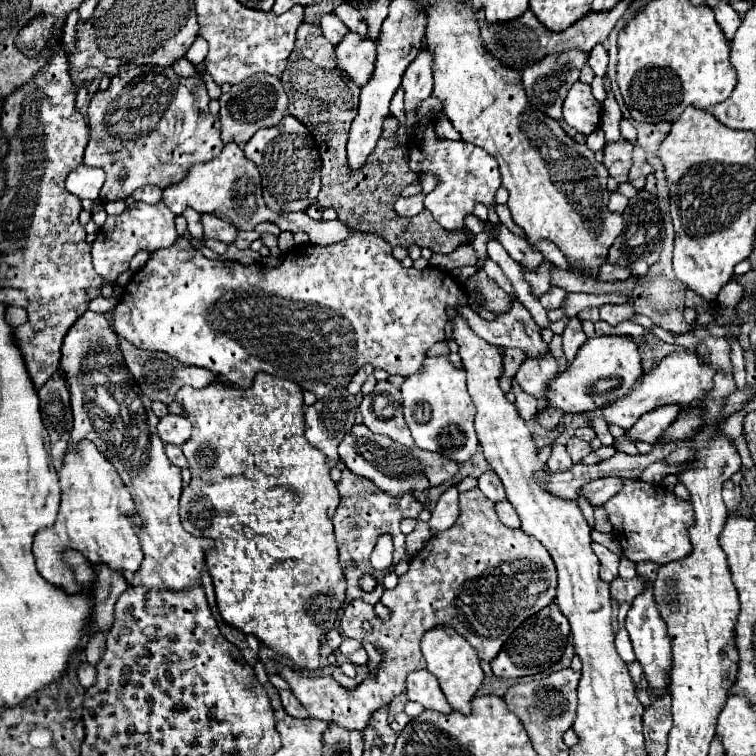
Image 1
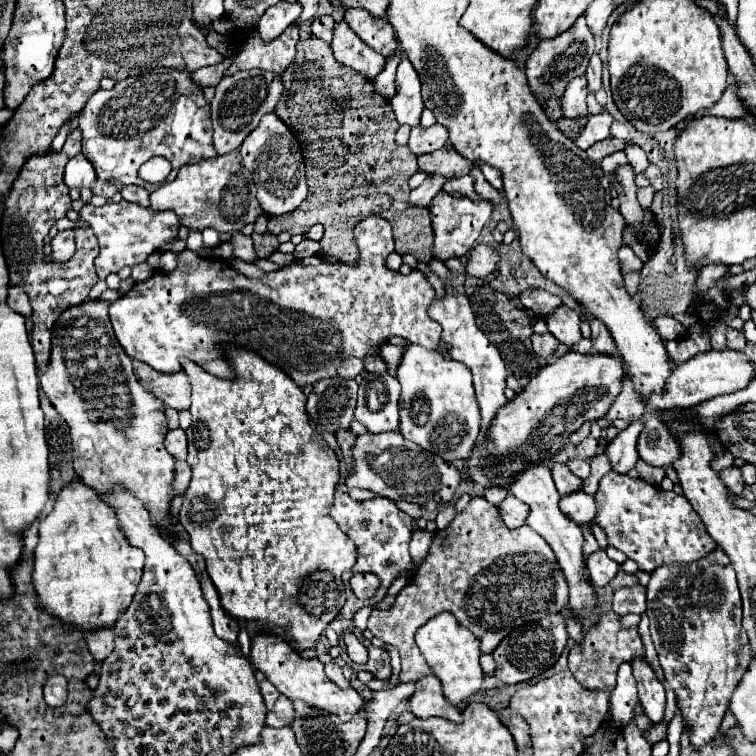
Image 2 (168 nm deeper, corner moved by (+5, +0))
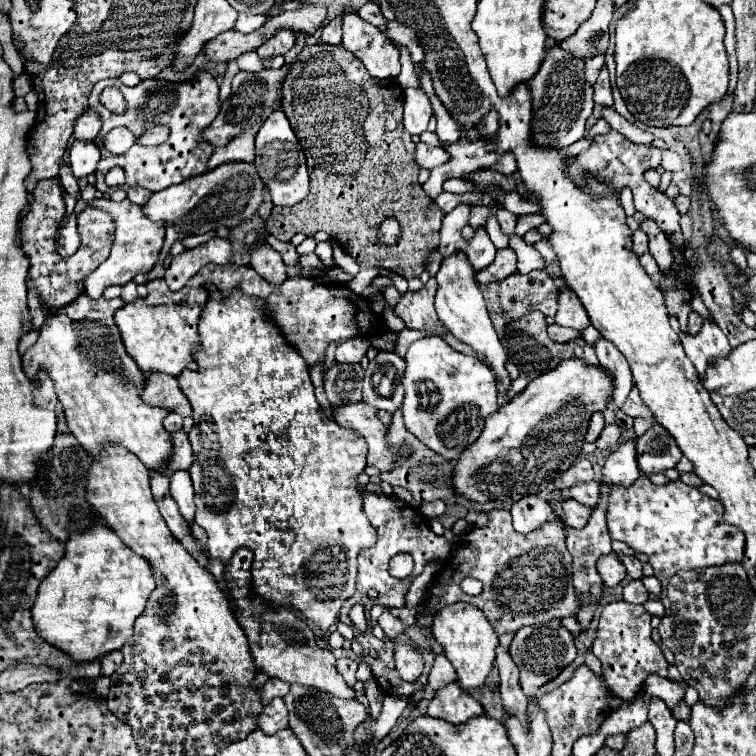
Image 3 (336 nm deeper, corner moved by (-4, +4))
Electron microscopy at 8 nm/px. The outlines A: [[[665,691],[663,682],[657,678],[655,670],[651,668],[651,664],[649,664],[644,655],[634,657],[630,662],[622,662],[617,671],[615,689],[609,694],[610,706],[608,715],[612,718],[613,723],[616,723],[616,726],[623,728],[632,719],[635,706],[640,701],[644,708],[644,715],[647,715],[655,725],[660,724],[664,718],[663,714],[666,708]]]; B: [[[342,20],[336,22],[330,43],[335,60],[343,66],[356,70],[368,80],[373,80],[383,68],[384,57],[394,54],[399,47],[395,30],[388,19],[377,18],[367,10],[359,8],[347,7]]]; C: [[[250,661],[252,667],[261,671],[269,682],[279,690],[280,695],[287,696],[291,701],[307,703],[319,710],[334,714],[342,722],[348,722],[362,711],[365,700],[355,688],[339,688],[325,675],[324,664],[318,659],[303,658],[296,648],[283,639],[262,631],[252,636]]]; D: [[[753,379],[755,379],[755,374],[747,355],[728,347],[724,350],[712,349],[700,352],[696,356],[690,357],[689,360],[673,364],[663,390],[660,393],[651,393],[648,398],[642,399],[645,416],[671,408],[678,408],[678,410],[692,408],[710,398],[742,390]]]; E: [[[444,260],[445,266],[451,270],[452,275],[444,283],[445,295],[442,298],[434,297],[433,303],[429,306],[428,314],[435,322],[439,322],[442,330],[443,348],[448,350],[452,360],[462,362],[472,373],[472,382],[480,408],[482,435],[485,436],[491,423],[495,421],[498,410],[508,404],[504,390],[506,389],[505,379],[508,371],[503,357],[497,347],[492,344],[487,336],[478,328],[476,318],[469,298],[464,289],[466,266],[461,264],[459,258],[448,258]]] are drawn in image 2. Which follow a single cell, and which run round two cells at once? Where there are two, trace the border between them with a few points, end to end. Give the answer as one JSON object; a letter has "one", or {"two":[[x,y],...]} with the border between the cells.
{"A":{"two":[[630,662],[635,681],[638,700]]},"B":{"two":[[343,21],[363,40],[383,57]]},"C":"one","D":"one","E":"one"}

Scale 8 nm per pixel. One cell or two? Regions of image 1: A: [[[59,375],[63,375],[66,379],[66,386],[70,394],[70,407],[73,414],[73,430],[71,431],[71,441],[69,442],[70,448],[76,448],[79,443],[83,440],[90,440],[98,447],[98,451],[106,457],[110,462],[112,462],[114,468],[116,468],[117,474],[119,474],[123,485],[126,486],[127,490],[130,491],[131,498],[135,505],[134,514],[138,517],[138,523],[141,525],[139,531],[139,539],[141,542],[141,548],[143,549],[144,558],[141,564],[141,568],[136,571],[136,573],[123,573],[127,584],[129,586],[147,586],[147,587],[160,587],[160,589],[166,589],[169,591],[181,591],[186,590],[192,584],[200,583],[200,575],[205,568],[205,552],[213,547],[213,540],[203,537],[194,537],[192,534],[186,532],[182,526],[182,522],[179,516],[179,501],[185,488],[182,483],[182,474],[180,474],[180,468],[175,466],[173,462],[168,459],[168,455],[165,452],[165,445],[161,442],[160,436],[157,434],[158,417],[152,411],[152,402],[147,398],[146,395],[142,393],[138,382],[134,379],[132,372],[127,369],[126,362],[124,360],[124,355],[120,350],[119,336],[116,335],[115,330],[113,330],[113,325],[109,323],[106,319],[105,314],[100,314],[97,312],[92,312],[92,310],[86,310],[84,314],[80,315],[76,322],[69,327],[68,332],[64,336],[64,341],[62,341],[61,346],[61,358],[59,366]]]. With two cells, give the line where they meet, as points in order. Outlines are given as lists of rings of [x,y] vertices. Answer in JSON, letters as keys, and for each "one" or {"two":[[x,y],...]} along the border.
{"A":"one"}

